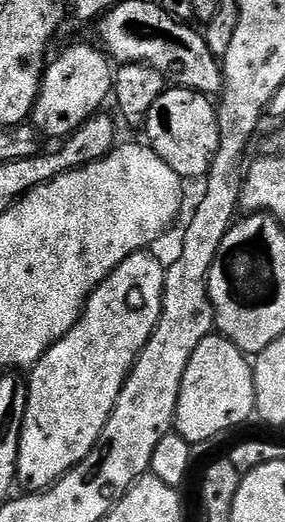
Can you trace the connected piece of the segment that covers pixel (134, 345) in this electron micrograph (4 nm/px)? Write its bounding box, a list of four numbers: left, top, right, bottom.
[17,250,166,492]

